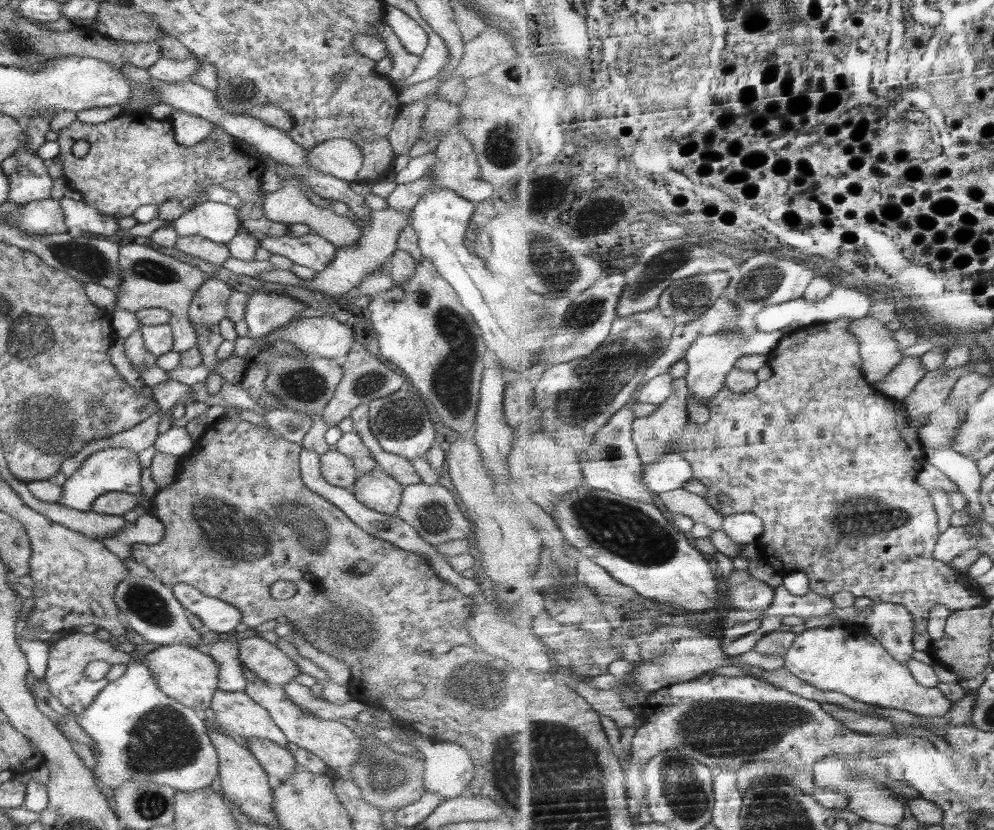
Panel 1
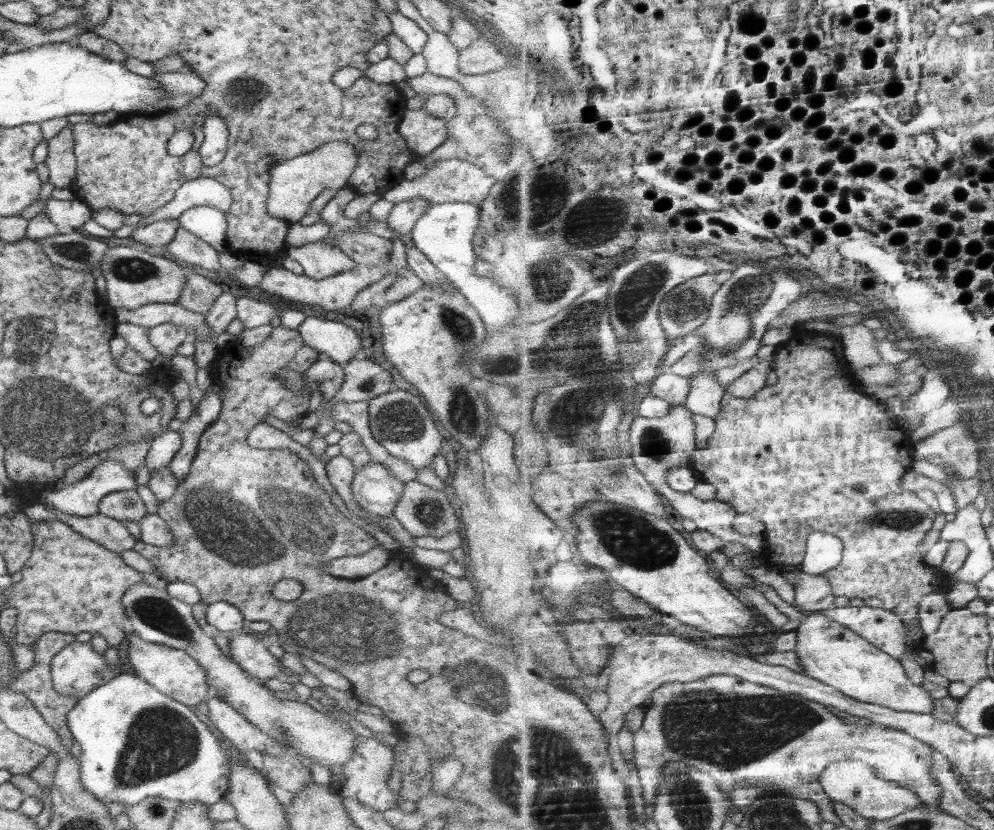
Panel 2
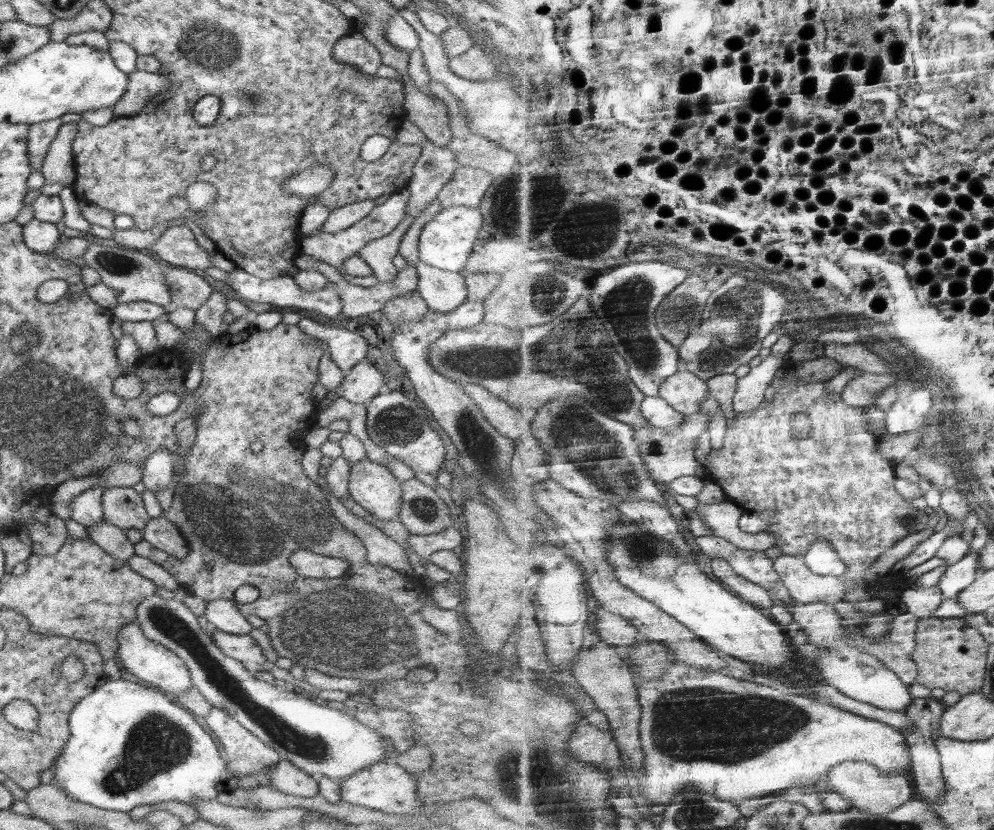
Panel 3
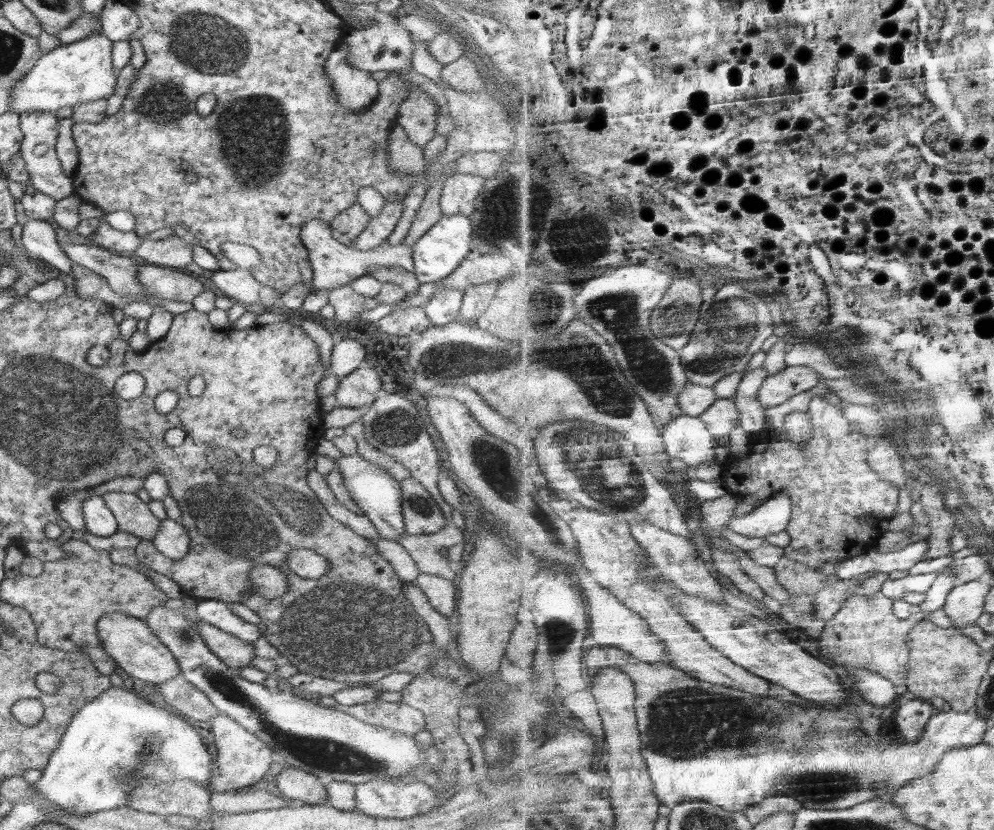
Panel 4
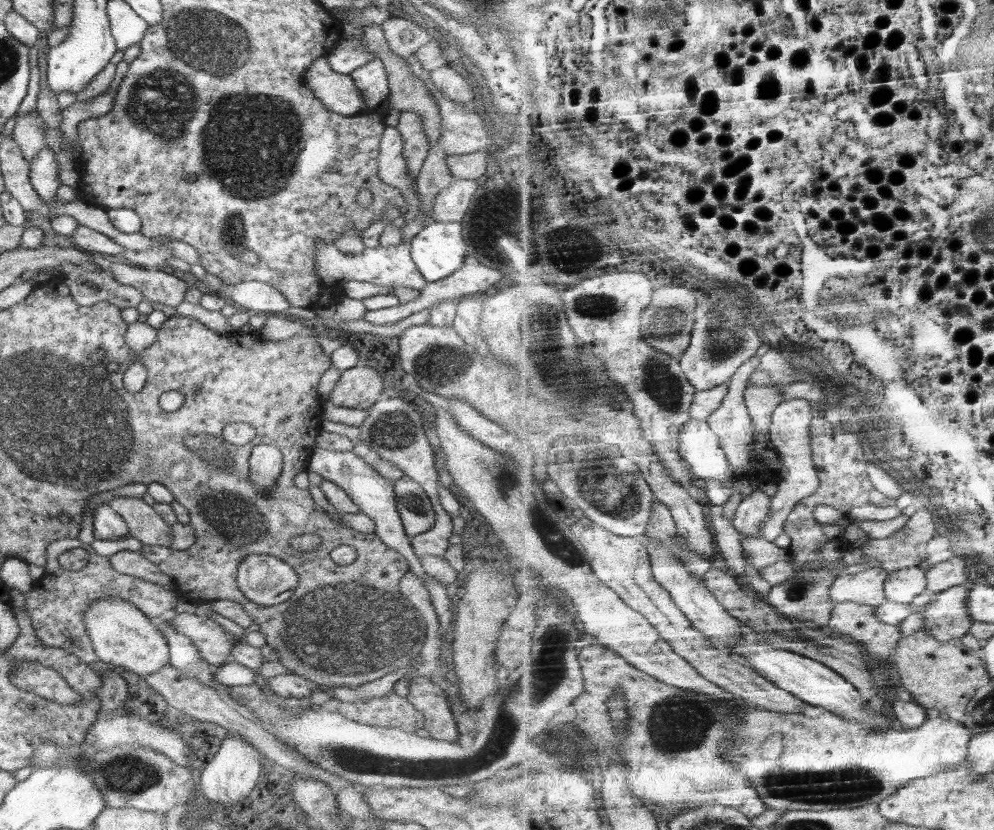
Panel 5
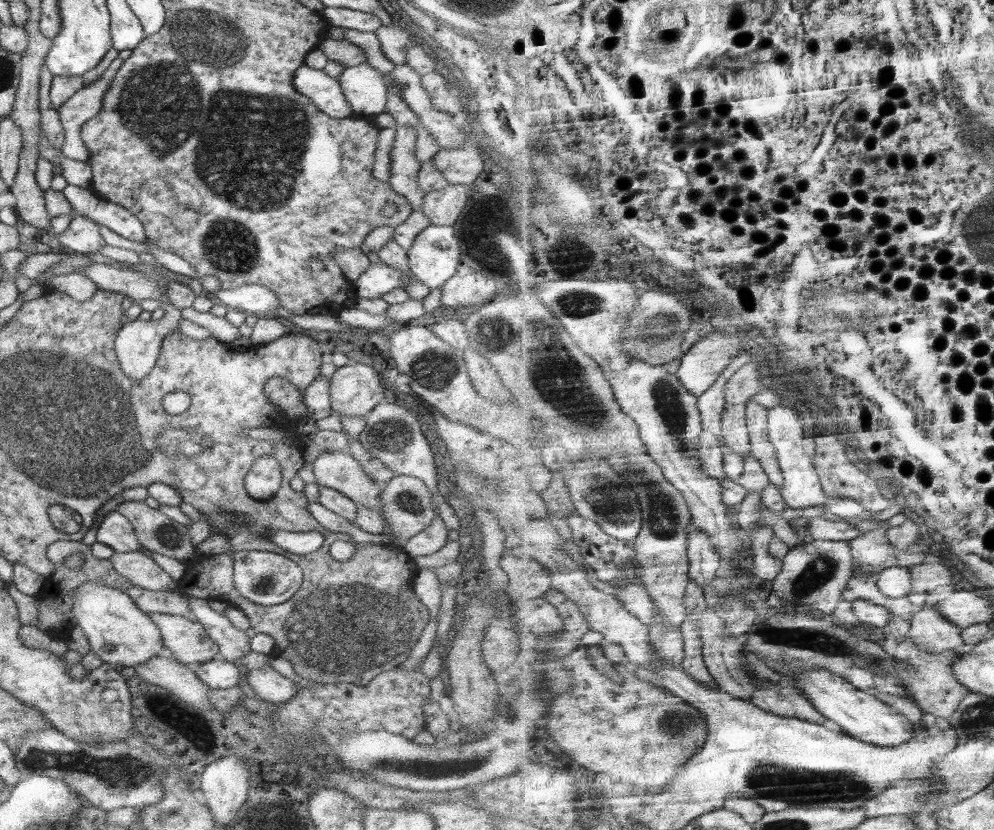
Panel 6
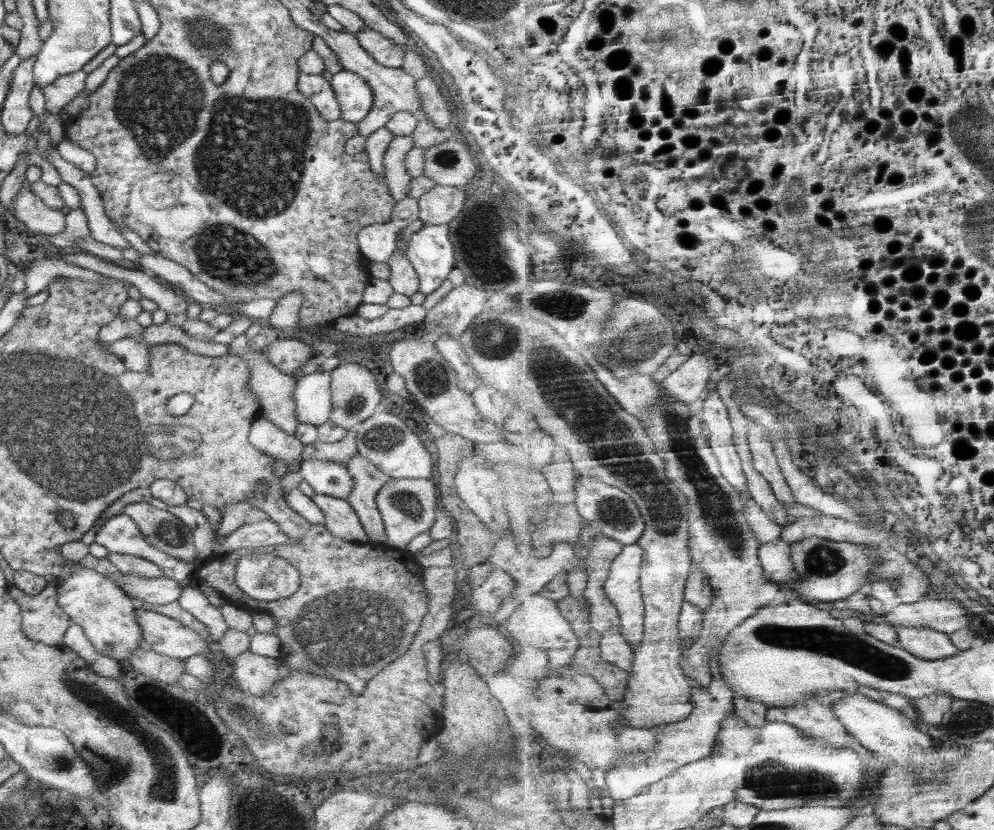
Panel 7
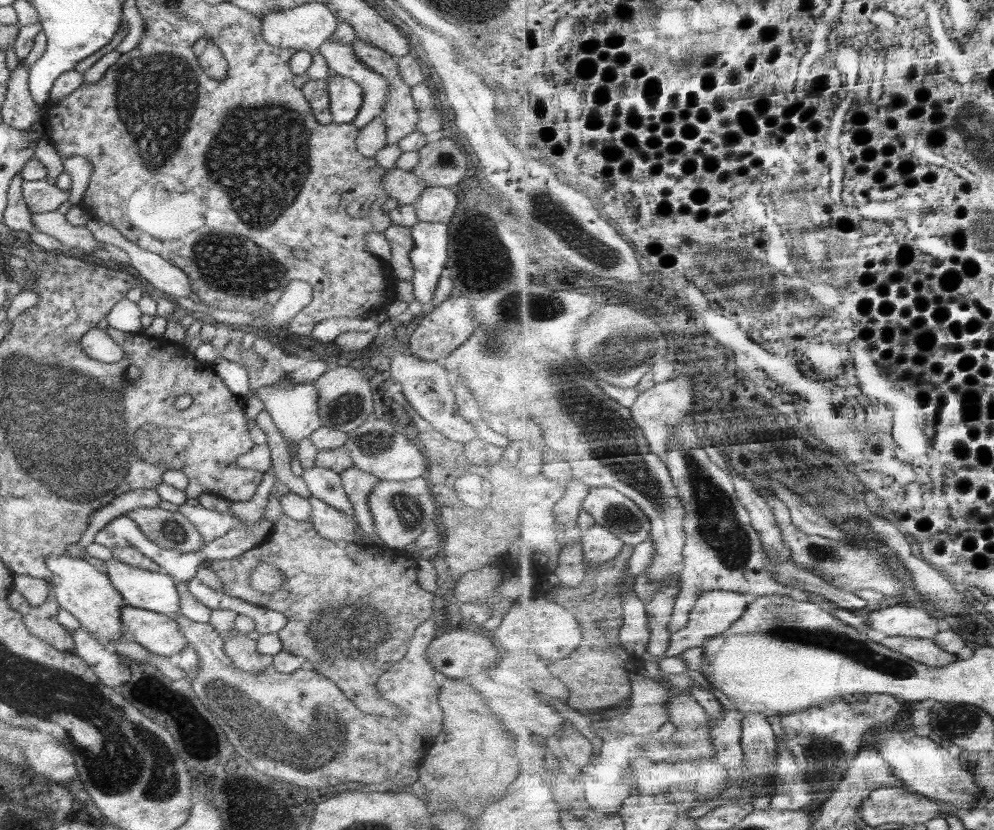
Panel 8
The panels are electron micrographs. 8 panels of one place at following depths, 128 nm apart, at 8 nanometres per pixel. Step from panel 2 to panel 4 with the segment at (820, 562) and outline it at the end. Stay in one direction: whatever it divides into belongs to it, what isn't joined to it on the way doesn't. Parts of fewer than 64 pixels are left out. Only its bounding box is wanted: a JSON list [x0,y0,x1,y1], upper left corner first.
[817,540,928,580]

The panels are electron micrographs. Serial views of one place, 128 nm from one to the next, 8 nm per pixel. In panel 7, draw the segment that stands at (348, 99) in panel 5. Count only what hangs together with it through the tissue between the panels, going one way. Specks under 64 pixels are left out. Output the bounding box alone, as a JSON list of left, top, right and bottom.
[298,72,340,120]

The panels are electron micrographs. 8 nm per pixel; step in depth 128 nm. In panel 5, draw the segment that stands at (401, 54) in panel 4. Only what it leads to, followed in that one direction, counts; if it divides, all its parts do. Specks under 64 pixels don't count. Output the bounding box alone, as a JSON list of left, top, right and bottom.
[326,35,378,74]

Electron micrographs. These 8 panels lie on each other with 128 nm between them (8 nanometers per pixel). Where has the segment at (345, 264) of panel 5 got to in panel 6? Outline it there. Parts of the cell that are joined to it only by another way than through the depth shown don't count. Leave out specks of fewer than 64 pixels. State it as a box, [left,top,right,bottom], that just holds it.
[353,260,430,301]

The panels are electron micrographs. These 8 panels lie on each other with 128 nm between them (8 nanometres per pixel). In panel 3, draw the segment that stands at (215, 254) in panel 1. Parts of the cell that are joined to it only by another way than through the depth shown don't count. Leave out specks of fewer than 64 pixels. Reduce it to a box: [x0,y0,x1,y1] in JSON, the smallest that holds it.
[147,225,213,270]

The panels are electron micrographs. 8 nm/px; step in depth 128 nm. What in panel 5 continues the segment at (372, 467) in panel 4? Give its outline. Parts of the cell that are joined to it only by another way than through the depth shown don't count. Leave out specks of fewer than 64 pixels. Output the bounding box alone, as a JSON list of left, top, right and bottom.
[308,447,454,642]

